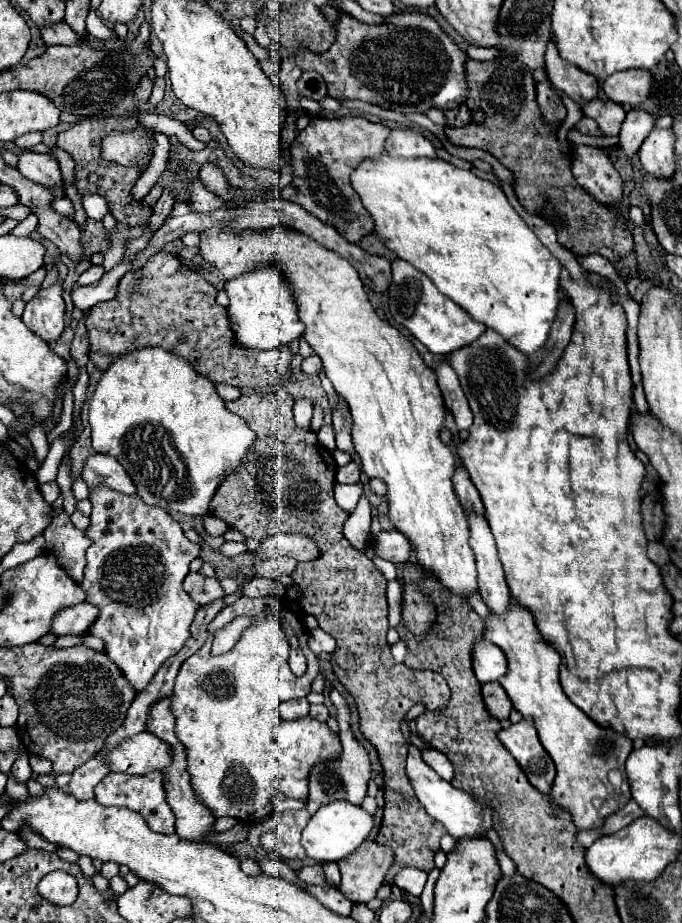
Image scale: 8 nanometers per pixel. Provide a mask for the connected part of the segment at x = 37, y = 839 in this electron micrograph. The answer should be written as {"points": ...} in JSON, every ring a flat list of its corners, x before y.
{"points":[[23,826,18,831,18,834,25,841,28,848,31,849,38,849,56,853,58,852,58,848,62,848,60,844,50,843,47,840,44,840,44,838,42,838,42,836,40,836,39,834,32,832,32,830,28,828,28,826]]}

